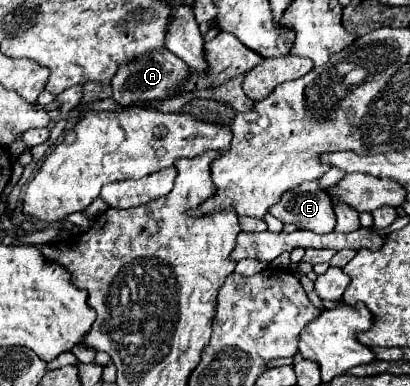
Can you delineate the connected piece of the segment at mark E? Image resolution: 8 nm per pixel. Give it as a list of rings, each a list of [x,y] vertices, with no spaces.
[[[318,181],[302,183],[280,197],[280,203],[270,207],[270,213],[282,223],[292,223],[298,229],[308,229],[314,233],[334,231],[336,217],[328,191],[318,185]]]

